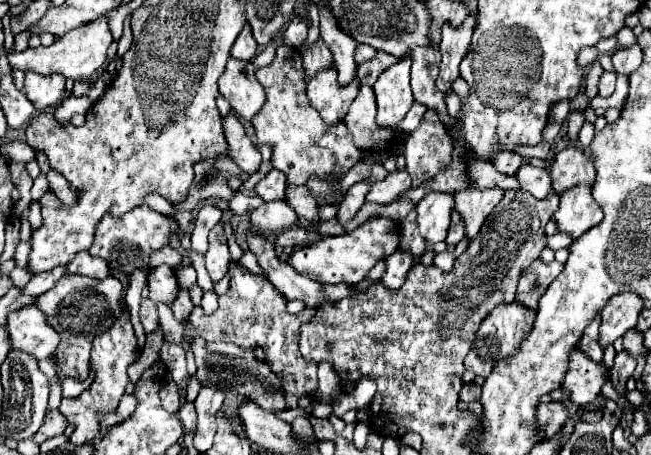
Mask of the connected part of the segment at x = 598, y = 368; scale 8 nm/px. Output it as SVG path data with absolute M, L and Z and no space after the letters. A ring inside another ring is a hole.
M583 351L579 359L569 359L569 369L561 382L561 387L567 387L570 391L570 401L585 407L587 403L591 403L607 377L607 369L603 369L603 365L597 365L595 361L591 361Z

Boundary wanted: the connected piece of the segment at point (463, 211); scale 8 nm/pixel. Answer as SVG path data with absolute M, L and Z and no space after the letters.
M465 189L455 193L455 209L463 219L467 239L475 239L483 221L493 211L493 207L501 201L501 197L503 197L501 189L485 189L485 191Z

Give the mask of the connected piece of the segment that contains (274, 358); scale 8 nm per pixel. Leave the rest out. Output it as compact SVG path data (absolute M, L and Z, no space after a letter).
M231 267L231 285L225 295L219 297L219 309L213 315L205 315L201 307L193 307L189 319L197 333L207 341L231 341L241 349L265 349L265 362L275 375L281 379L281 387L285 391L287 407L297 407L301 395L315 397L317 393L317 363L309 363L301 359L301 351L297 347L297 339L301 333L301 323L309 323L317 309L305 307L305 311L291 315L287 313L285 295L277 295L273 285L259 275L249 273L249 269Z

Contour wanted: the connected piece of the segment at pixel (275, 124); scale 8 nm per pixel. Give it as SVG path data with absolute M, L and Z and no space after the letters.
M281 45L277 47L273 63L255 71L259 83L265 89L267 101L251 125L255 129L257 141L273 147L271 163L275 169L287 175L287 185L305 185L311 175L317 175L319 179L333 183L333 205L341 205L341 199L345 199L345 191L339 185L341 175L345 175L345 171L361 161L361 151L349 137L345 123L329 127L309 105L303 81L305 69L299 55L299 49Z

